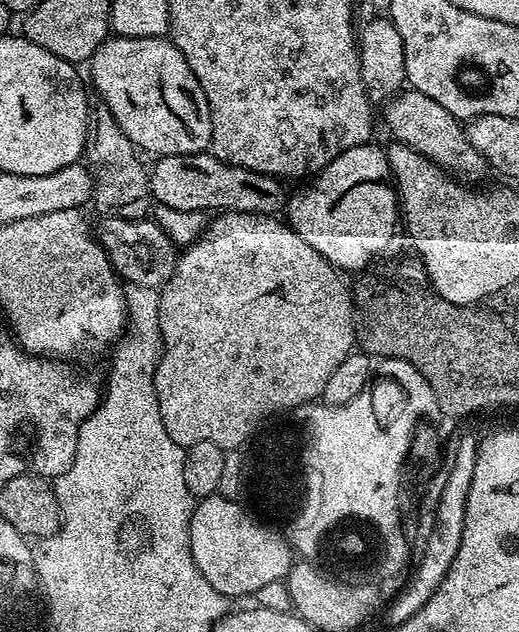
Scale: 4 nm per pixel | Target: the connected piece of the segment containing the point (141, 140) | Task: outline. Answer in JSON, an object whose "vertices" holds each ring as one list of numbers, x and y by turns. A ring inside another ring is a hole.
{"vertices":[[113,34,97,47,93,57,87,61,88,68,92,91,94,88,101,95,100,103,108,108,123,134,127,134,129,141,140,151,145,150,159,158,193,156,206,151,212,145,213,115,209,109,207,94,203,94,199,78,195,78,191,66,187,66,187,58,175,47,172,40,164,36,127,38]]}

